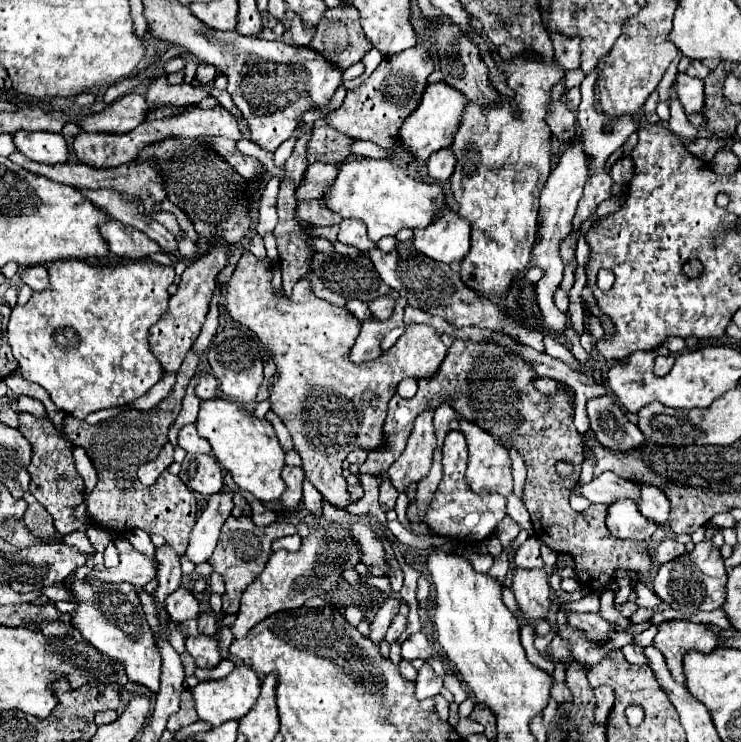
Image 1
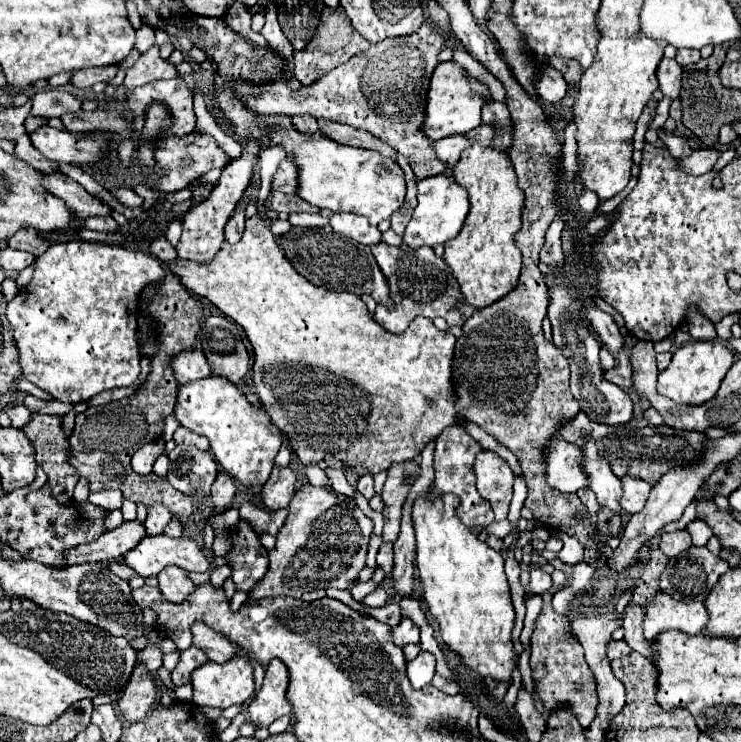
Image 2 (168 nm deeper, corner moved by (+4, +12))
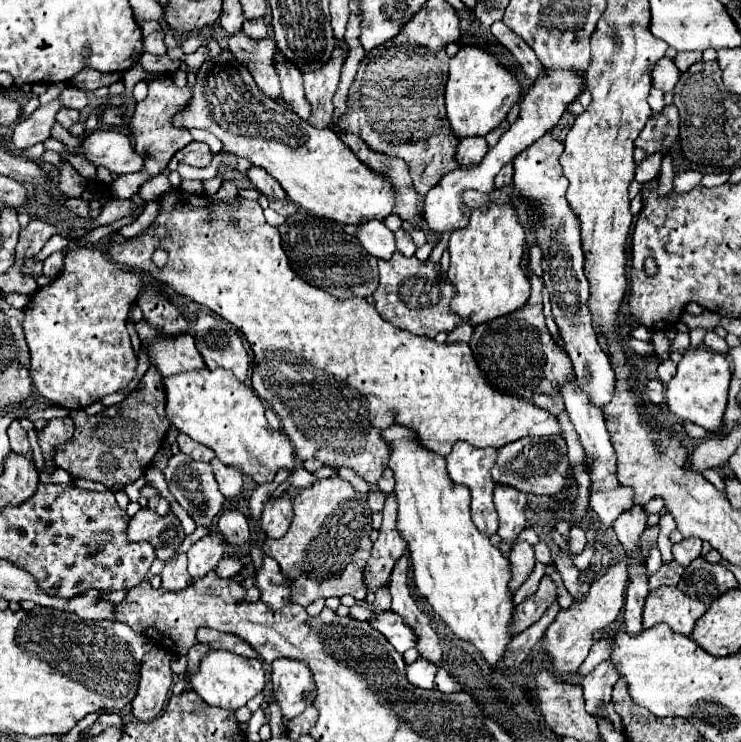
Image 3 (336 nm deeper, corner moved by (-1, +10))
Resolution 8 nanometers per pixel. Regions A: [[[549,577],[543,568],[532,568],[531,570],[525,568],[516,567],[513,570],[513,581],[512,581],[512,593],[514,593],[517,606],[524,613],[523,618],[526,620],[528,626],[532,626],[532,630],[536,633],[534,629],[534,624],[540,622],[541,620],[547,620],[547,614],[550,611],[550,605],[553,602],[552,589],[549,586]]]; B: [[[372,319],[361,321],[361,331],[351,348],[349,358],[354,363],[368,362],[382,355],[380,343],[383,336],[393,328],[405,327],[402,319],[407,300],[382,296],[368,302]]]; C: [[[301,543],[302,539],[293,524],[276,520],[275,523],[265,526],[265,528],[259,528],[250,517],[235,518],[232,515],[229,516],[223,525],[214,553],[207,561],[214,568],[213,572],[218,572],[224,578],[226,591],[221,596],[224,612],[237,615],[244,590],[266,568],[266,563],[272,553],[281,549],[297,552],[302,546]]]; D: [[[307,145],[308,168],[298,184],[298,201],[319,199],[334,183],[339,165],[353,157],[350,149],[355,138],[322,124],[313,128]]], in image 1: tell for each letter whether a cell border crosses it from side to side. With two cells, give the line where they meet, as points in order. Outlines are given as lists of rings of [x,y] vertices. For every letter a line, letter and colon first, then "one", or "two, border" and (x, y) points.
A: one
B: two, border (395, 301), (392, 314), (388, 319), (383, 320), (373, 317)
C: two, border (296, 533), (276, 539), (271, 544), (273, 552)
D: two, border (309, 164), (314, 161), (323, 161), (338, 165)

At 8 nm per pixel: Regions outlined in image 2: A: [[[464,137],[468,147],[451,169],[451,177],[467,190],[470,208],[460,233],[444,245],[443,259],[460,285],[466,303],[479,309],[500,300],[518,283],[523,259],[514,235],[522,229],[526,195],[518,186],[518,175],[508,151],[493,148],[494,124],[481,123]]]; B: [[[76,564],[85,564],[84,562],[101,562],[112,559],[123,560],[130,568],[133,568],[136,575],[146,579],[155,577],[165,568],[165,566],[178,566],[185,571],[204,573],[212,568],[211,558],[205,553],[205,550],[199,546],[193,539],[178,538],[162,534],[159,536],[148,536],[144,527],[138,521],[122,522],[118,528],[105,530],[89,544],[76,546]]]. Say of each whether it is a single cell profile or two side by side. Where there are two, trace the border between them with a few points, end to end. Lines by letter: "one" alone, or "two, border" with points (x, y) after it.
A: one
B: two, border (147, 535), (144, 535), (129, 549), (121, 557), (122, 559)

